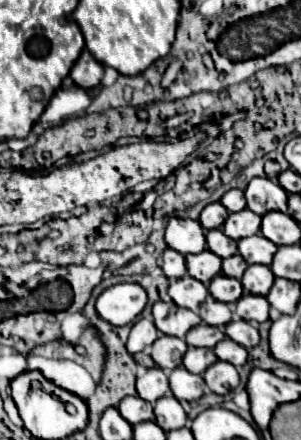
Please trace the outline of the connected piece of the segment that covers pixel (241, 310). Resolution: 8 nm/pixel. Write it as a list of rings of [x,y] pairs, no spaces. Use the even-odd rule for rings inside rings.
[[[244,294],[238,302],[236,302],[236,314],[244,320],[256,320],[256,322],[264,322],[268,320],[268,310],[270,304],[264,296],[254,296],[254,294]]]

